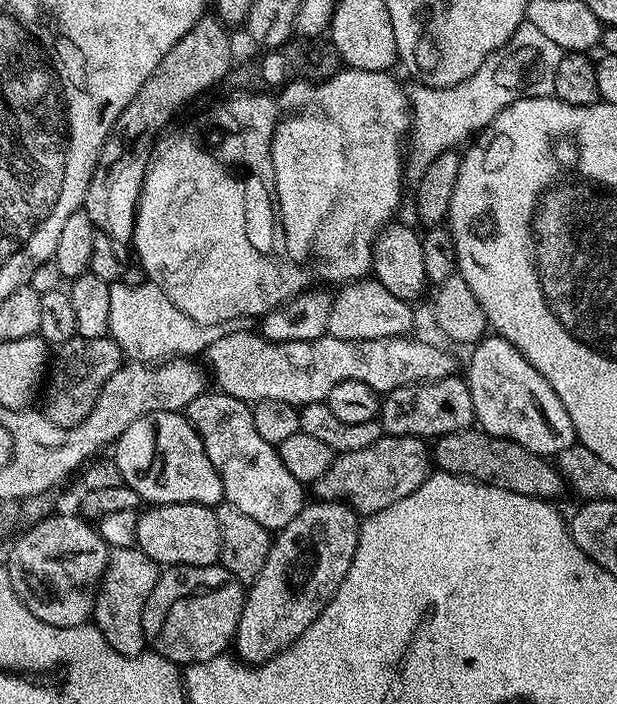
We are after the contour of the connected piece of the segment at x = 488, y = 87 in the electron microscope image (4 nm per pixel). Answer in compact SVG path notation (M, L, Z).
M527 22L517 28L516 33L500 46L497 52L489 52L486 62L476 67L476 72L470 74L462 82L447 86L448 88L420 88L411 93L410 107L414 117L414 136L416 132L416 149L412 152L412 168L416 174L424 172L440 154L448 149L455 149L471 132L480 132L489 127L499 112L515 100L522 100L525 96L551 96L554 90L554 70L558 70L556 52L558 46L552 48L548 44L546 34L538 30L538 26Z

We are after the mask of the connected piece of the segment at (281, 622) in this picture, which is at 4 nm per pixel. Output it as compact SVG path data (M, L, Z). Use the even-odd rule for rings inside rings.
M312 502L286 527L275 533L272 549L266 558L266 566L258 578L247 589L244 597L242 618L236 627L234 652L245 665L257 666L273 660L280 652L285 652L296 639L316 620L316 614L328 605L330 598L338 590L342 578L350 570L354 550L358 547L361 521L355 512L345 504L335 502Z

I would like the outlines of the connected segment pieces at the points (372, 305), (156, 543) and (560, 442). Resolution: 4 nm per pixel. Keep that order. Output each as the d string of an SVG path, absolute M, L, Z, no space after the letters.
M365 278L361 281L345 285L332 296L332 309L330 310L330 322L328 323L328 335L343 340L381 340L391 336L409 335L412 328L413 305L407 300L394 298L386 286L382 286L375 278Z
M158 504L145 507L136 522L136 547L161 566L215 564L220 559L218 518L207 504Z
M488 334L471 352L466 379L470 398L474 398L475 423L483 431L518 442L526 450L545 458L555 457L577 443L566 406L562 406L550 382L534 370L519 348L503 336Z

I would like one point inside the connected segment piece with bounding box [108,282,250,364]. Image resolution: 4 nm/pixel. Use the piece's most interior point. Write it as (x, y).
(142, 337)

